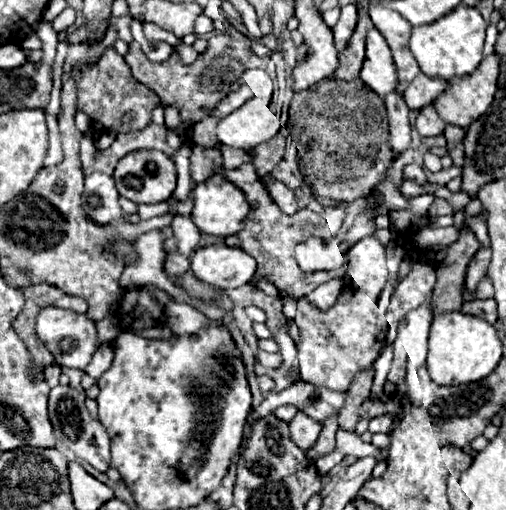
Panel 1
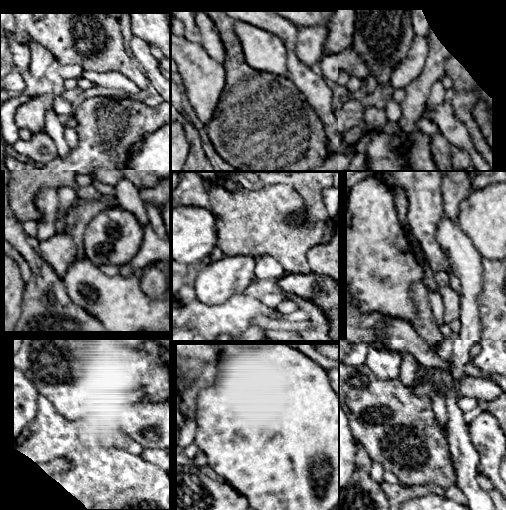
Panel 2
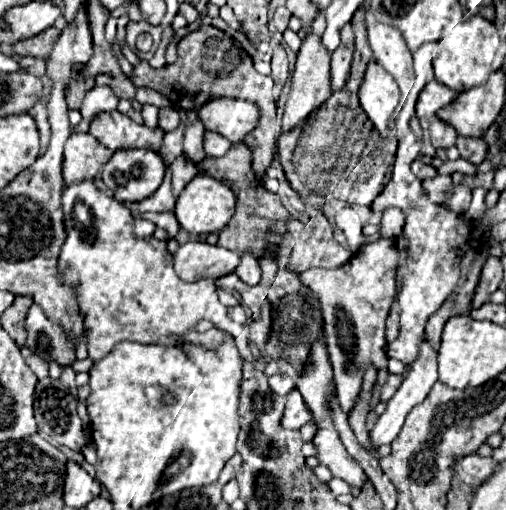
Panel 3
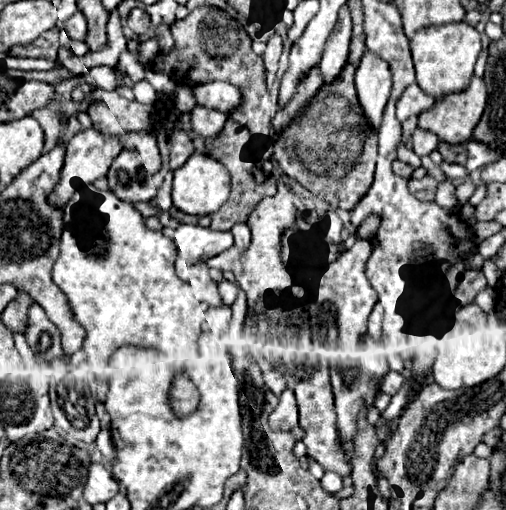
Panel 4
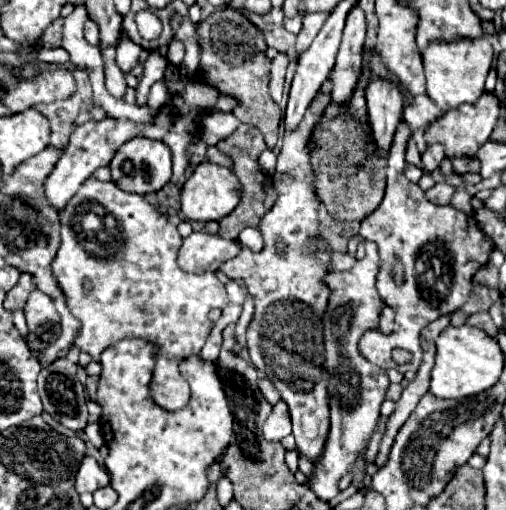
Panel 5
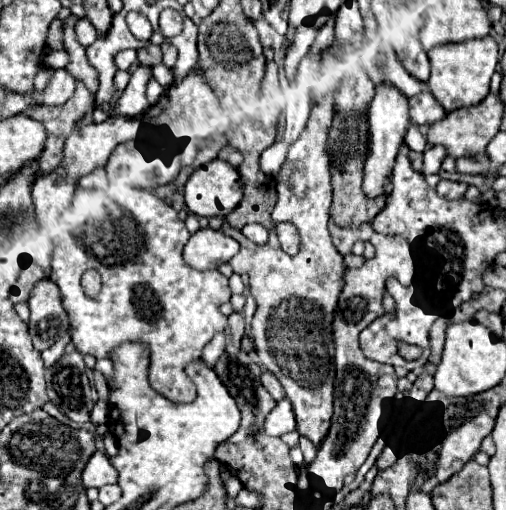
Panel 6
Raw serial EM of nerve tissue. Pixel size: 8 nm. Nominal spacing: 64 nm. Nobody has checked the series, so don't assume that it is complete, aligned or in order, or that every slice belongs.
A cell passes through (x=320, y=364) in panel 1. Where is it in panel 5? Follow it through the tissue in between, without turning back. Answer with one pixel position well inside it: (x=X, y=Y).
(x=356, y=389)

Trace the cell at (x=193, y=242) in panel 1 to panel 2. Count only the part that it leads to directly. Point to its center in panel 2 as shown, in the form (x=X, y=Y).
(x=153, y=249)

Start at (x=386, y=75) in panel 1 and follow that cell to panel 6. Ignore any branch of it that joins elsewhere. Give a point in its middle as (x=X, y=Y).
(x=389, y=114)

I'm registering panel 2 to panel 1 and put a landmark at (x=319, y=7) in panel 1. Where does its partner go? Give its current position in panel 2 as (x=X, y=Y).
(x=177, y=33)

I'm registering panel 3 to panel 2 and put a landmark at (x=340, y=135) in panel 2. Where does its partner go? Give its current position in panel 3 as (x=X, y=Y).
(x=418, y=200)

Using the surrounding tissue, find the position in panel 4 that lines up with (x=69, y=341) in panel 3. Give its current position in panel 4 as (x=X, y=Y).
(x=73, y=342)

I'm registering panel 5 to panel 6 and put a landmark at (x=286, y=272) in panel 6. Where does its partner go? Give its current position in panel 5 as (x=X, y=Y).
(x=280, y=276)

